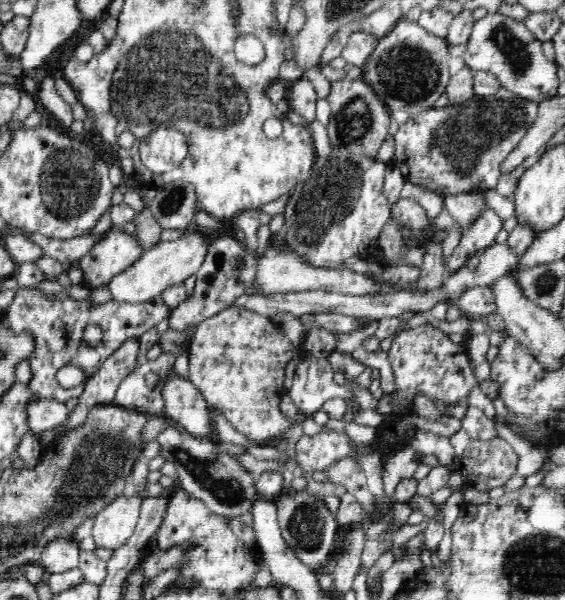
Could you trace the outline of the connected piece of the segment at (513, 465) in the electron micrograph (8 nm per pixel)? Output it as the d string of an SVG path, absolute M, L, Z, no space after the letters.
M493 437L493 439L473 440L471 439L467 449L458 460L458 469L461 471L464 487L477 489L477 491L486 492L487 487L499 487L517 473L519 456L505 439Z

